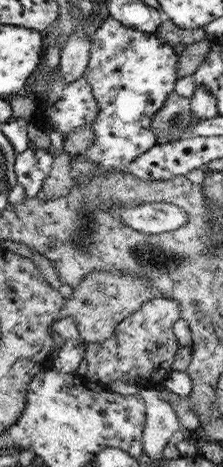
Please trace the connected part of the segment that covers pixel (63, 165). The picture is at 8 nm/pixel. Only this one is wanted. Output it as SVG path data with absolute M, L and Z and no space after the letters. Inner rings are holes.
M66 153L55 155L54 166L51 175L46 178L43 189L36 195L39 200L57 199L67 194L79 181L71 175L70 159L72 156Z

